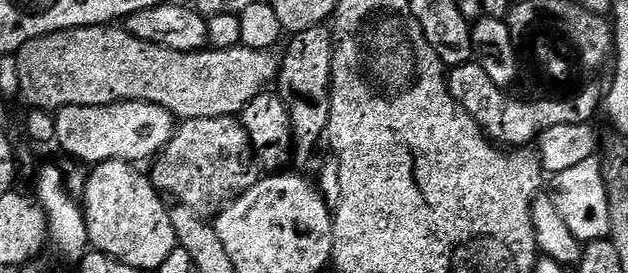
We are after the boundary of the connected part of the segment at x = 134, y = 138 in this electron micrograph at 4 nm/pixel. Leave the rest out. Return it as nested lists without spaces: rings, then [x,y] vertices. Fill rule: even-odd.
[[[113,102],[111,106],[66,106],[62,110],[57,111],[53,117],[55,122],[56,146],[59,146],[64,153],[71,154],[72,157],[79,158],[82,162],[90,162],[89,164],[97,164],[99,162],[142,164],[145,158],[147,158],[147,160],[153,160],[157,158],[158,155],[161,154],[162,149],[170,143],[170,139],[174,137],[174,131],[176,129],[176,119],[174,115],[156,104],[148,104],[147,102]]]

